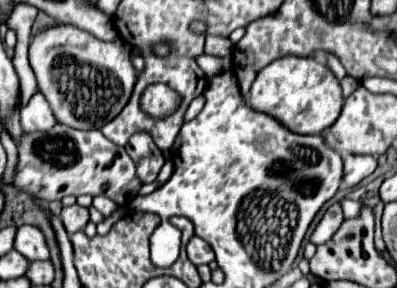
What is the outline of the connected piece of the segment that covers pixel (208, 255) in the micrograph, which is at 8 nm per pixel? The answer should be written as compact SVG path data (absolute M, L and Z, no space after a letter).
M192 237L186 245L186 253L188 253L188 259L194 263L194 265L202 265L202 263L210 263L214 259L214 251L212 247L202 241L200 237Z

